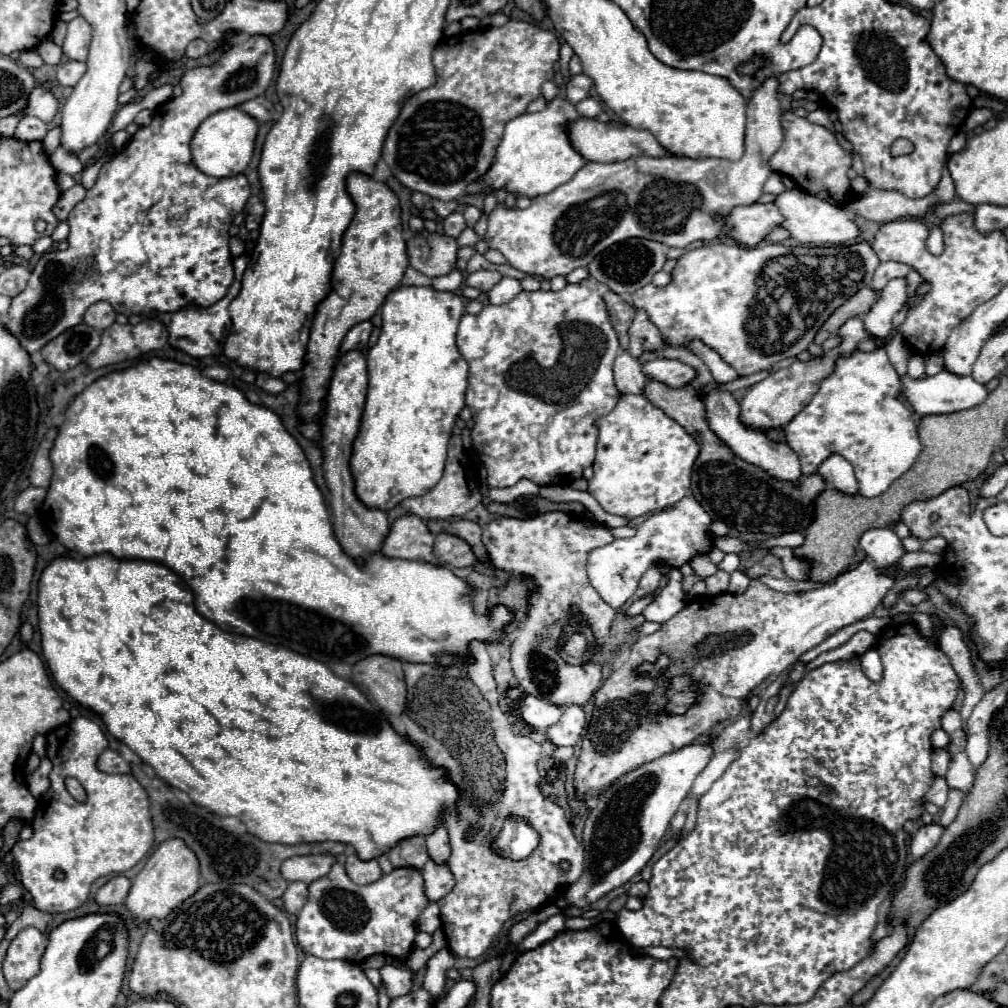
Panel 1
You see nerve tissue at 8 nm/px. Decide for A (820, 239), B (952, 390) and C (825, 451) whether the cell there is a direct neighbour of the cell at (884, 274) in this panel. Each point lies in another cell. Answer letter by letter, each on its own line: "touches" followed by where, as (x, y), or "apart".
A: apart
B: apart
C: touches (889, 281)

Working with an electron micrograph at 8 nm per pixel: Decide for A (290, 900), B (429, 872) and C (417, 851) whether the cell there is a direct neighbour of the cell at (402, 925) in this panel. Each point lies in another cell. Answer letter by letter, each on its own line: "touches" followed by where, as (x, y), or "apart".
A: touches (304, 902)
B: touches (423, 887)
C: touches (407, 868)

